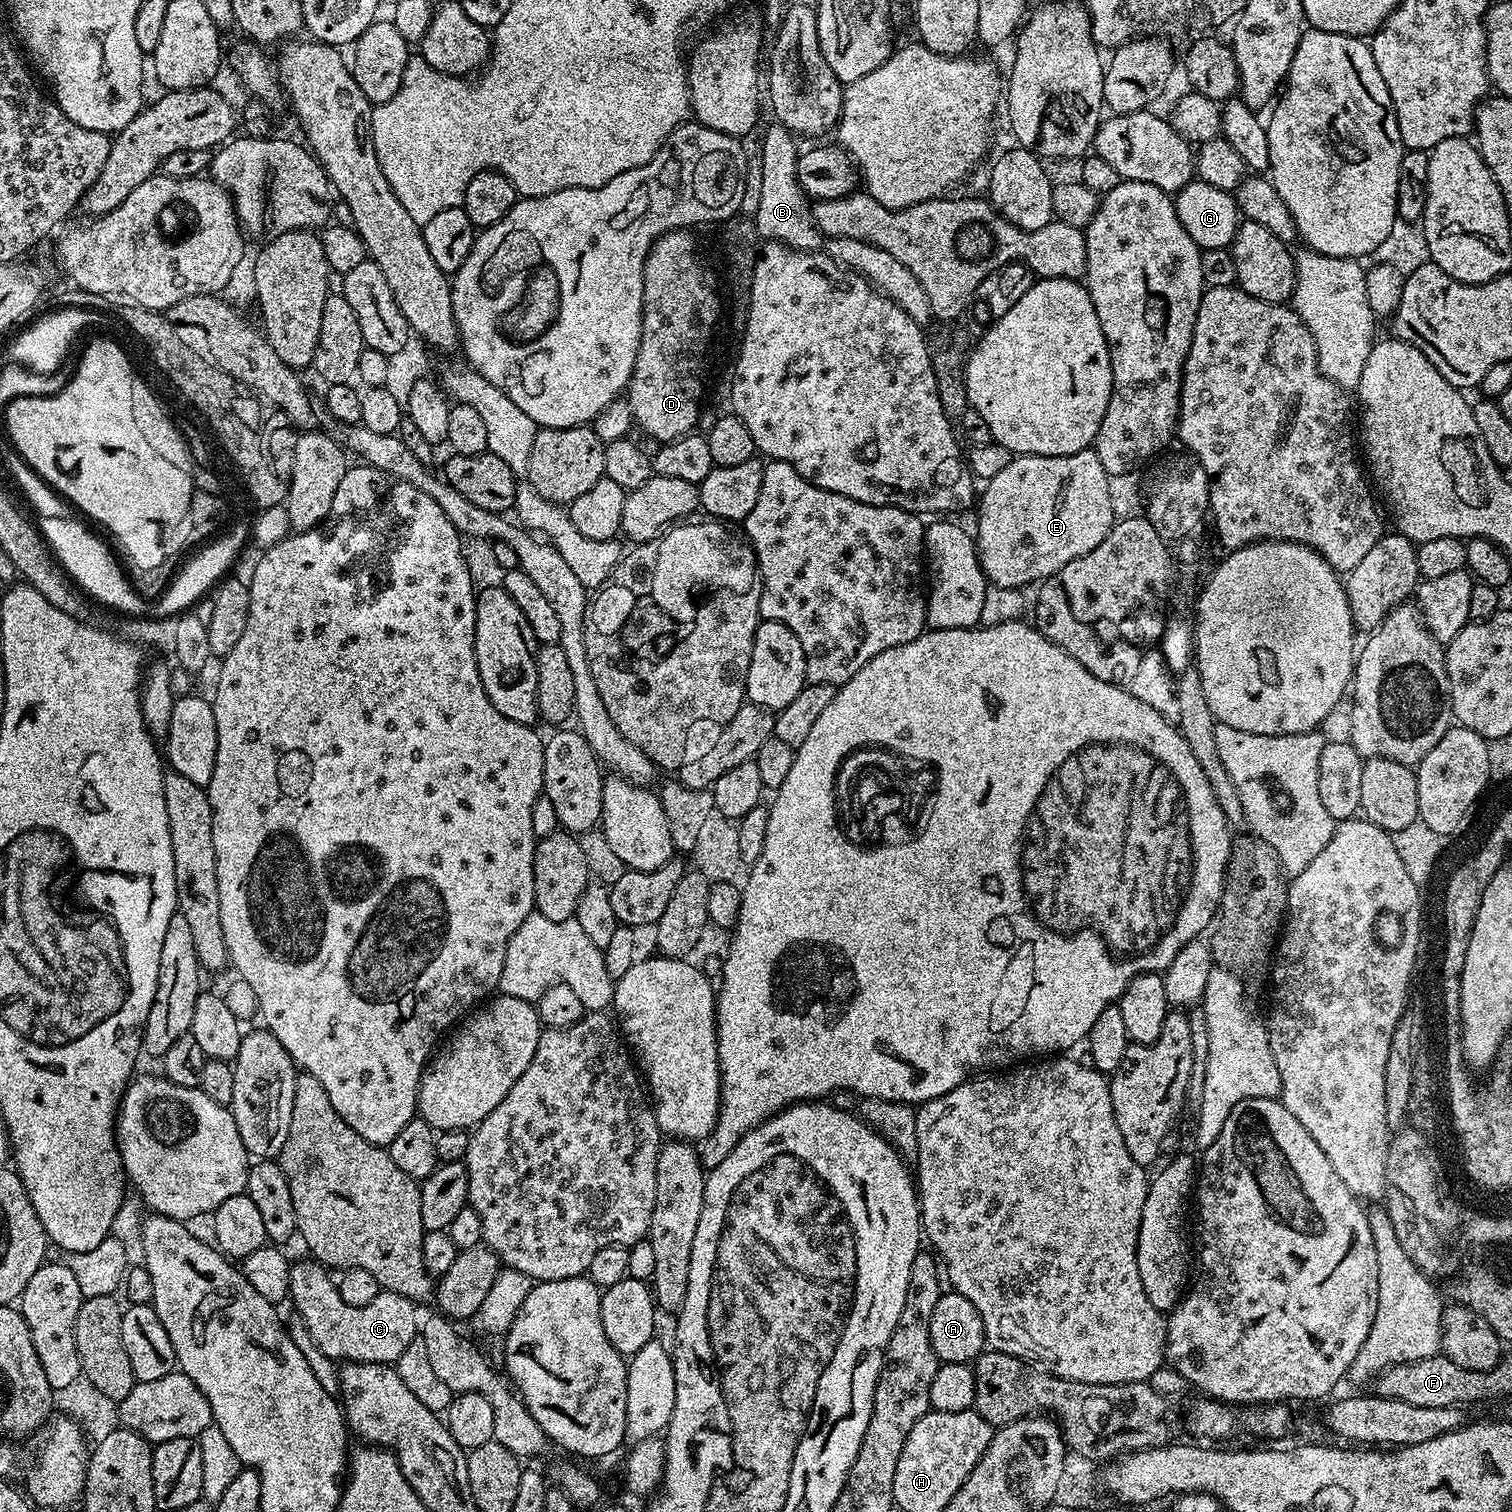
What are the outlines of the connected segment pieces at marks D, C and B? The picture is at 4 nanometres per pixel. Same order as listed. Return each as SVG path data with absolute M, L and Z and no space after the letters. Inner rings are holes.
M677 230L668 232L664 236L658 237L652 243L652 248L648 251L648 261L644 267L644 313L642 314L642 336L638 346L638 358L634 362L632 377L626 389L626 399L630 410L636 419L635 427L640 428L648 436L653 436L656 442L667 442L677 440L679 436L689 435L699 425L702 405L700 399L704 396L704 379L708 376L708 351L712 348L712 335L716 332L716 323L720 320L720 288L716 285L716 276L712 273L712 268L700 257L700 252L696 249L696 240L693 233L688 230Z
M314 1260L294 1262L290 1268L289 1299L298 1310L299 1319L306 1325L312 1341L319 1346L324 1356L334 1362L358 1364L386 1364L393 1365L407 1352L409 1344L417 1339L420 1328L419 1317L416 1318L415 1303L404 1295L394 1294L392 1291L383 1291L364 1307L347 1305L339 1294L338 1285L328 1276L329 1271Z
M773 122L760 140L760 188L758 204L752 219L756 232L766 240L790 245L794 249L811 251L814 226L811 222L811 201L796 180L796 163L800 155L797 141L788 128Z

